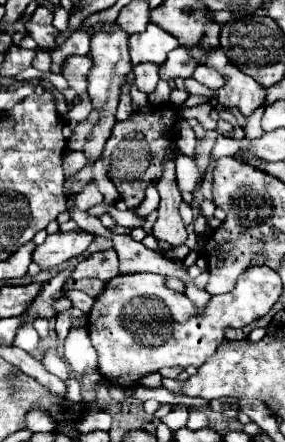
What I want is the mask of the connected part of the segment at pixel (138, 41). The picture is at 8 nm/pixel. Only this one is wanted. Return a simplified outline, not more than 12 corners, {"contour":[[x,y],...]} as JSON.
{"contour":[[149,23],[129,35],[131,69],[163,63],[177,39]]}

